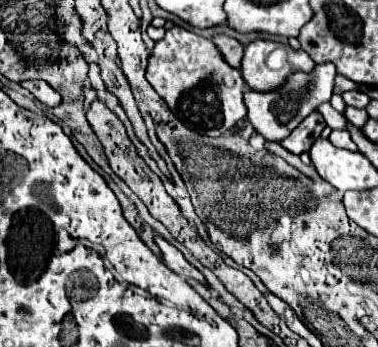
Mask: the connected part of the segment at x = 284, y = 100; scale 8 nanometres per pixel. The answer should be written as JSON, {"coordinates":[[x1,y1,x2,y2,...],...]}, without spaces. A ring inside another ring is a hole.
{"coordinates":[[321,63,315,65,313,71,293,71,289,79,277,91,245,91,245,105,247,105,247,119,261,133,267,141,283,141,309,113,313,113,321,103,327,103,333,95,333,81,335,81,335,65]]}

